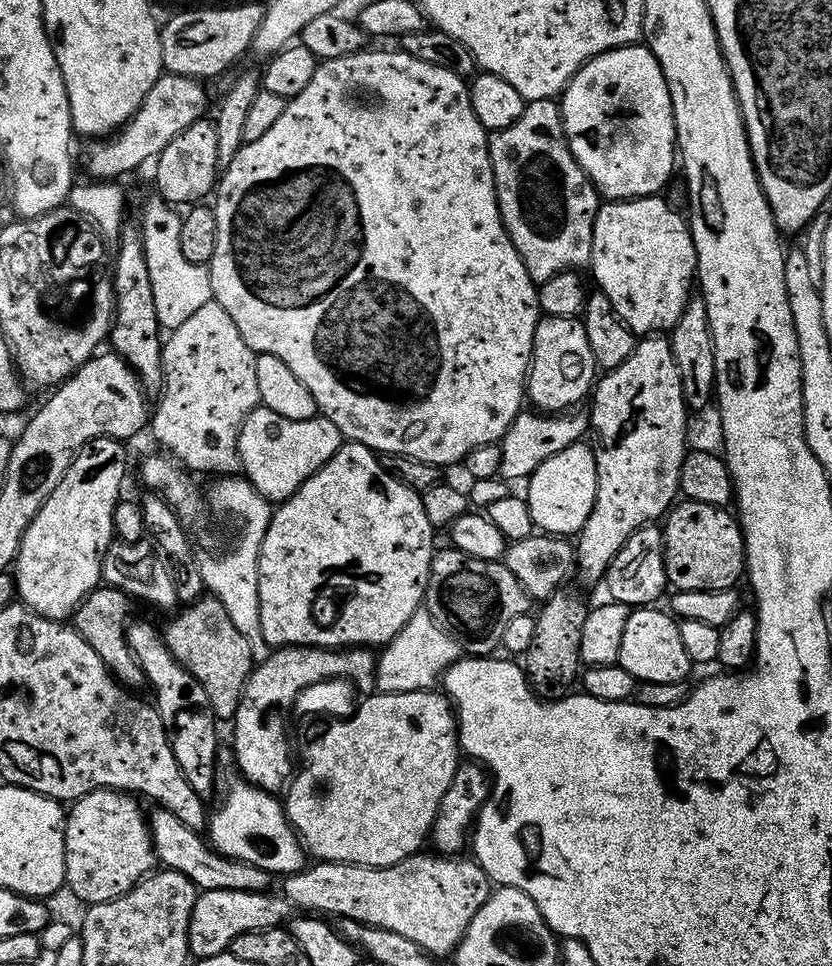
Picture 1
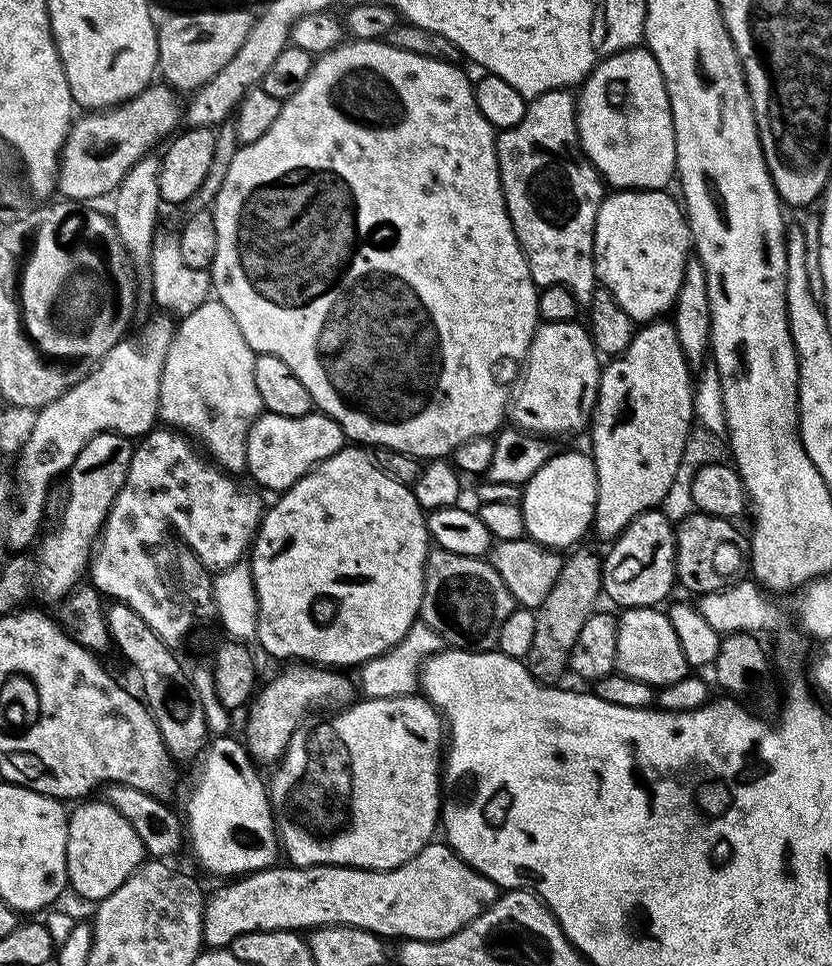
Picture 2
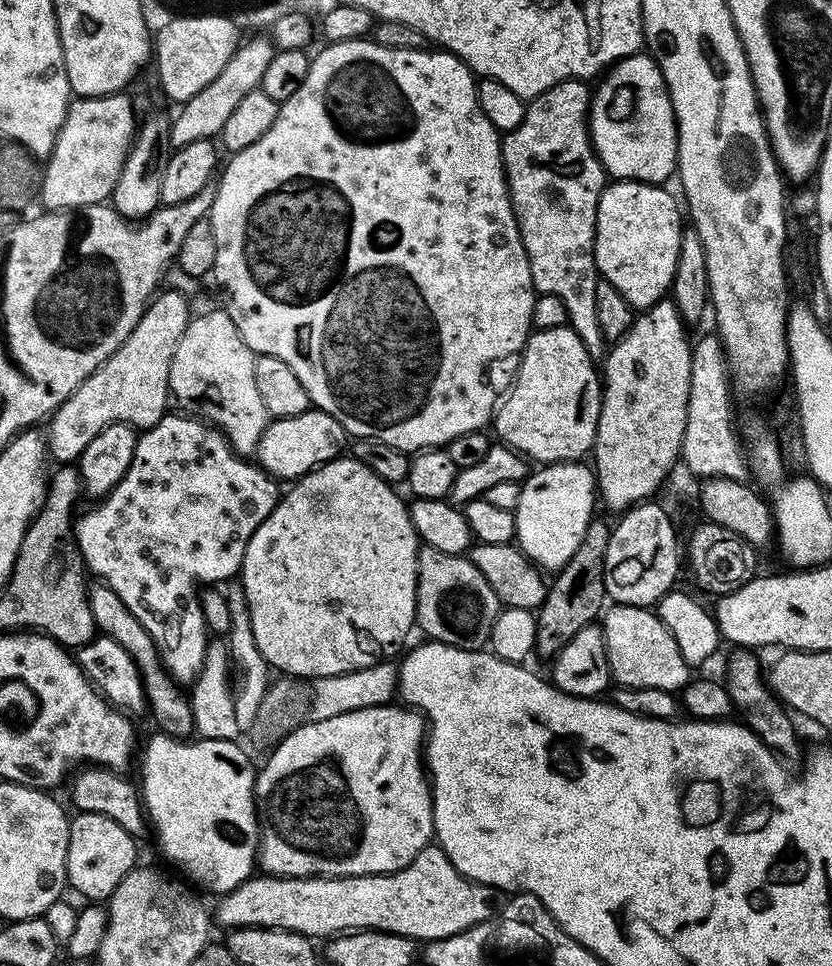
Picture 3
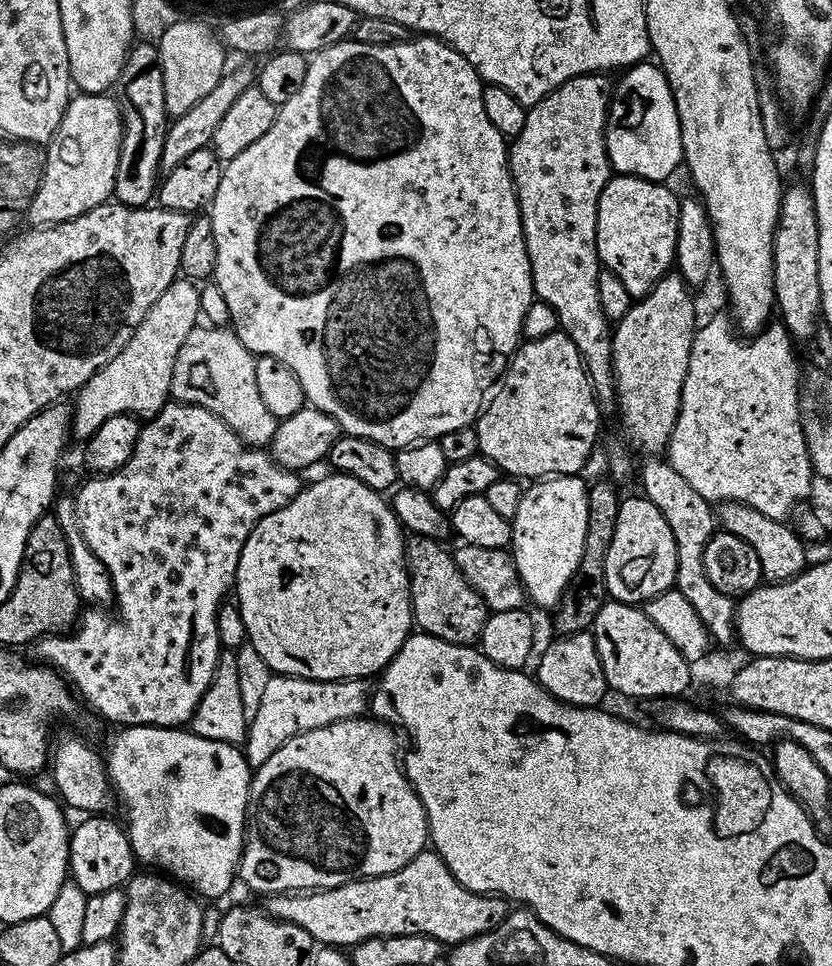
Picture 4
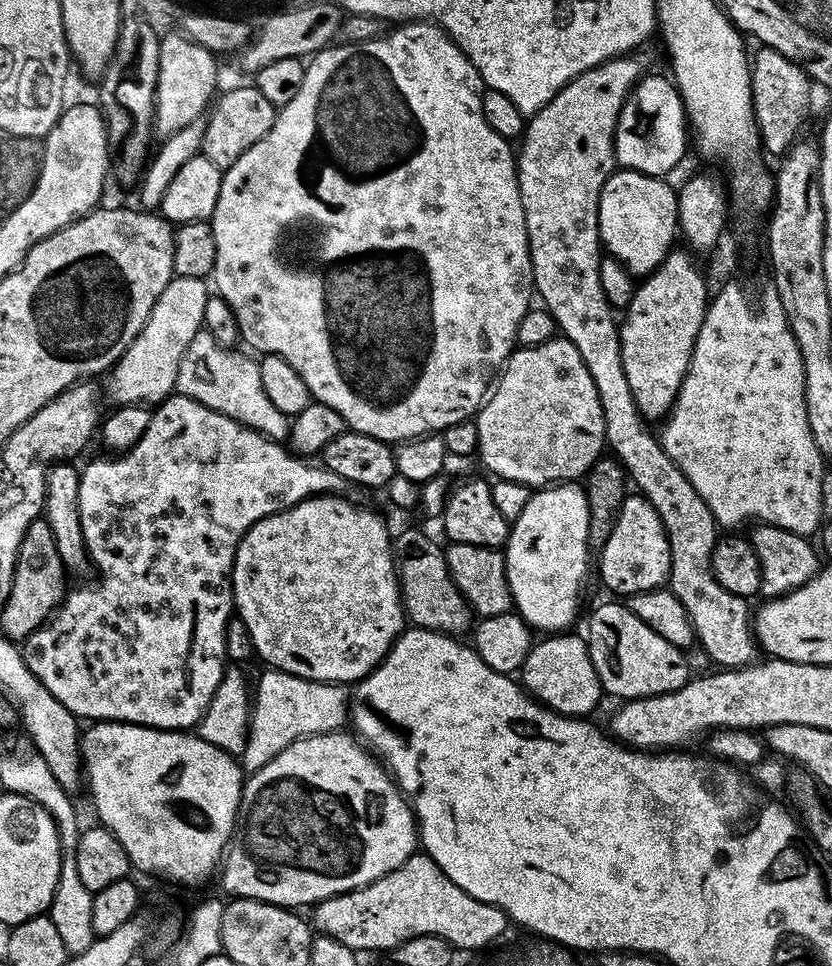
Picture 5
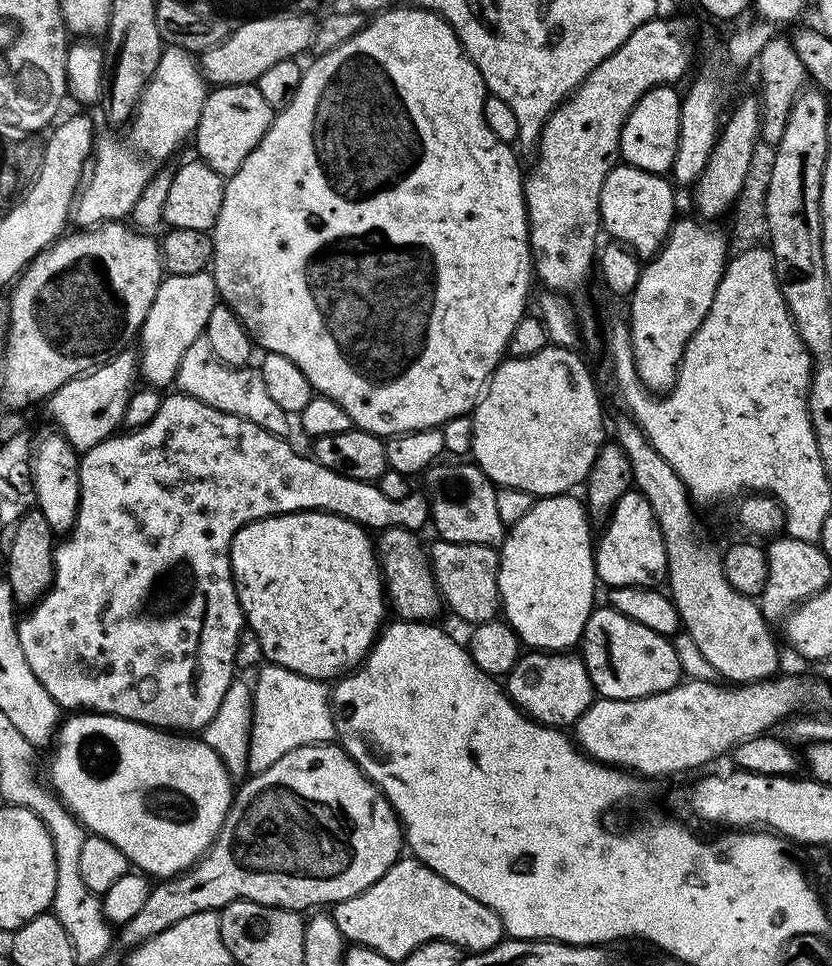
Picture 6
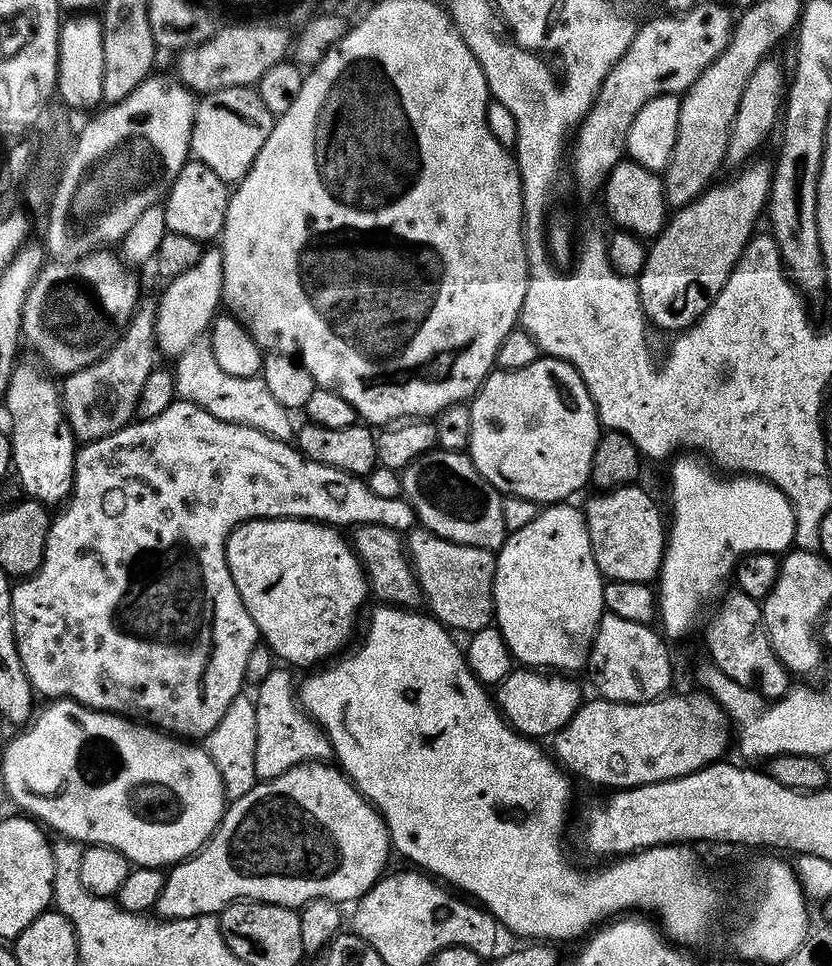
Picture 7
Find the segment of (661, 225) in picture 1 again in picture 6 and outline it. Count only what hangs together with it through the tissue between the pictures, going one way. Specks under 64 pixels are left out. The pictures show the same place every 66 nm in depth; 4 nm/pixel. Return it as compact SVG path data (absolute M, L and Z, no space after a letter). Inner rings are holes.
M620 162L610 170L610 174L606 174L606 182L602 186L600 222L603 231L609 232L612 235L609 237L615 243L626 245L641 258L651 258L664 247L664 240L668 237L668 231L672 229L672 225L678 216L676 213L676 196L672 193L673 185L667 180L668 185L664 179L663 175L635 168L633 164Z

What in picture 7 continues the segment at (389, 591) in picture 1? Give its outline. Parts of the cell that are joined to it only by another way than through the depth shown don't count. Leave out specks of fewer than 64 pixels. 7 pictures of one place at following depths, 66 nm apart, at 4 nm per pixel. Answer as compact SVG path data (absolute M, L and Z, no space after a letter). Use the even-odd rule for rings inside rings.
M247 520L245 524L239 524L228 535L226 562L228 563L230 578L234 578L234 586L242 598L242 602L246 606L250 618L254 618L254 626L259 639L267 644L273 657L280 659L281 656L285 660L281 660L285 665L293 666L292 664L297 664L300 668L306 667L307 664L317 663L316 665L319 665L321 662L331 661L337 654L343 653L349 647L349 645L347 646L348 639L352 636L352 627L356 624L356 615L359 614L360 607L367 600L370 600L368 577L364 575L364 568L360 565L360 559L356 557L356 551L352 548L346 536L343 536L340 532L343 531L339 527L331 524L321 524L318 520Z

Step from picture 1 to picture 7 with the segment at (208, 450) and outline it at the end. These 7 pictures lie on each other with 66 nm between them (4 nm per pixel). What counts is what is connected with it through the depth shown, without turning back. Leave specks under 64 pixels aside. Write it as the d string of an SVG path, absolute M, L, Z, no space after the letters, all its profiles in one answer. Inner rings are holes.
M201 338L195 340L182 355L175 357L174 375L176 378L176 395L186 402L194 402L194 406L202 406L206 414L214 414L214 418L222 418L222 422L234 422L242 426L250 426L270 434L276 440L291 441L294 436L294 424L292 428L293 413L287 408L283 408L278 402L274 402L270 390L266 387L266 382L256 376L235 376L222 366L218 366L218 358L214 358L211 339Z

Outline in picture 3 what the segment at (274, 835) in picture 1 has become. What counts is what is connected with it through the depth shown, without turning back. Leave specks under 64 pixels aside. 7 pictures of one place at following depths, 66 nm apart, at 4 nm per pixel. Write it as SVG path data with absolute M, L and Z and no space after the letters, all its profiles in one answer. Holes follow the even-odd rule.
M155 735L145 744L143 741L138 756L138 791L144 801L151 831L156 831L160 852L166 859L173 860L189 876L184 875L193 885L201 884L215 894L233 892L243 880L253 875L258 864L260 826L256 814L257 769L252 768L251 758L239 748L236 740L191 740Z

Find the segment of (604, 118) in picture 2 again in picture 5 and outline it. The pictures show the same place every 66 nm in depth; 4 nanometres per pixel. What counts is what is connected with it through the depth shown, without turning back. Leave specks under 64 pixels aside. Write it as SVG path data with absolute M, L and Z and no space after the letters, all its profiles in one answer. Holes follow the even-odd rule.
M641 75L618 114L616 163L621 169L664 178L683 158L684 147L687 144L689 147L690 132L686 127L684 100L675 83L664 76Z

